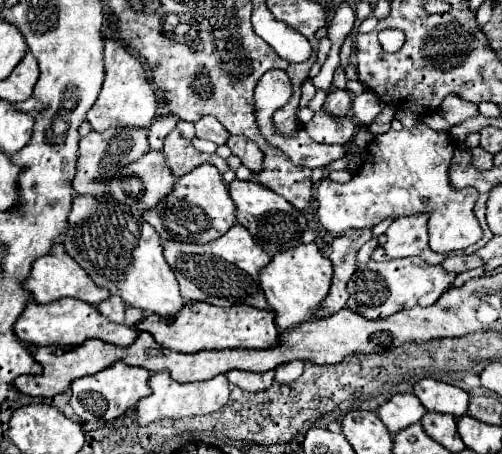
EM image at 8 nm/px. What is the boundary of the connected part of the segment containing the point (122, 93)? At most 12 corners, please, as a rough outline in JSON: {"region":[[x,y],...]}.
{"region":[[106,39],[94,131],[148,129],[156,97],[140,61]]}

